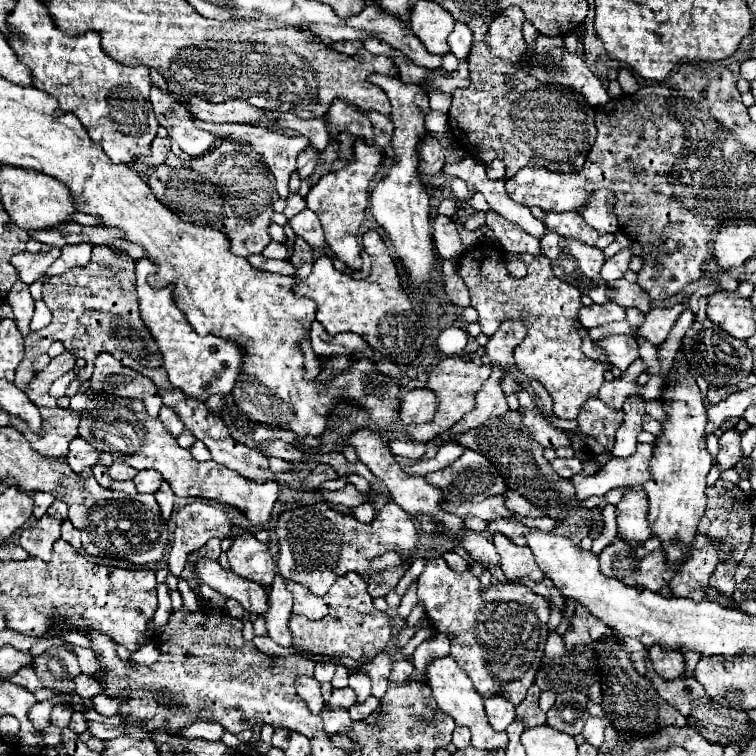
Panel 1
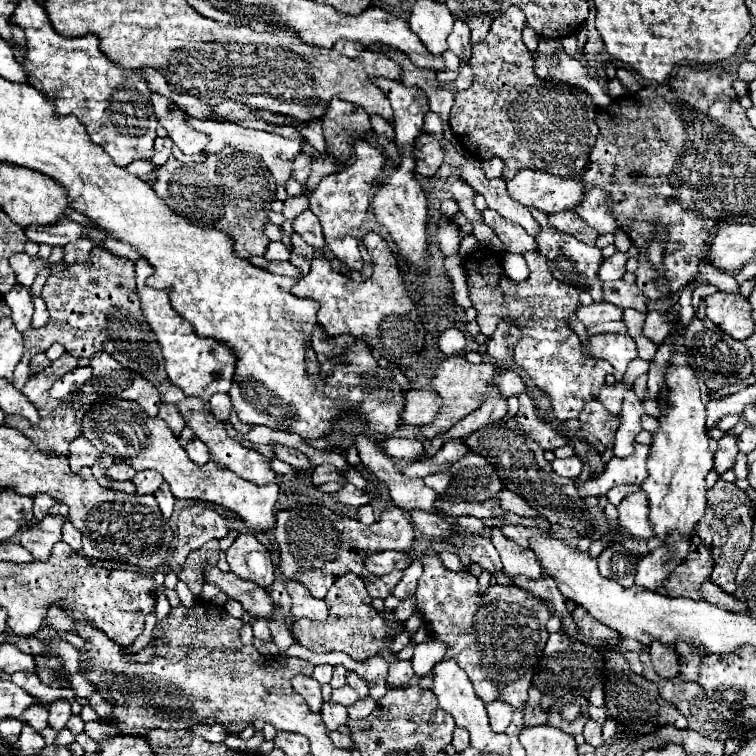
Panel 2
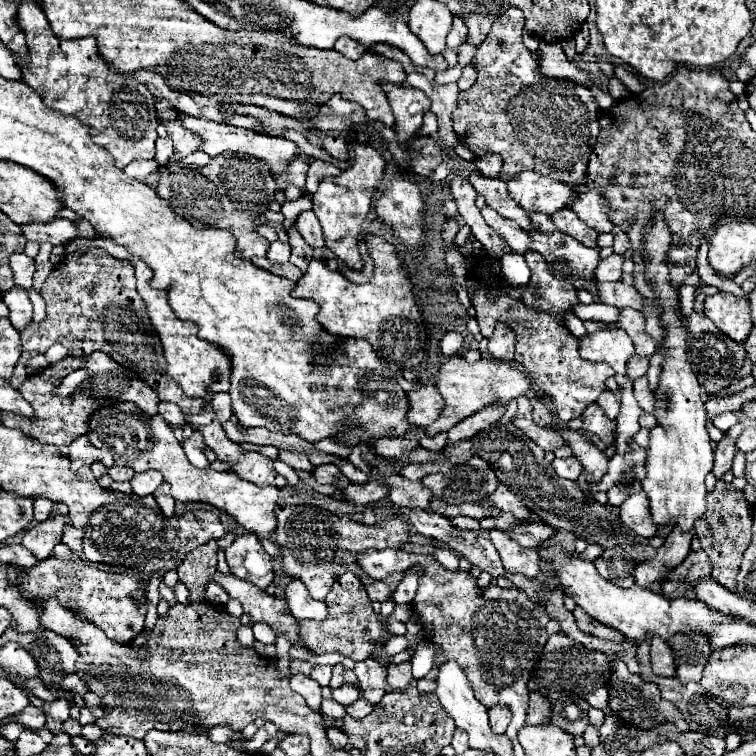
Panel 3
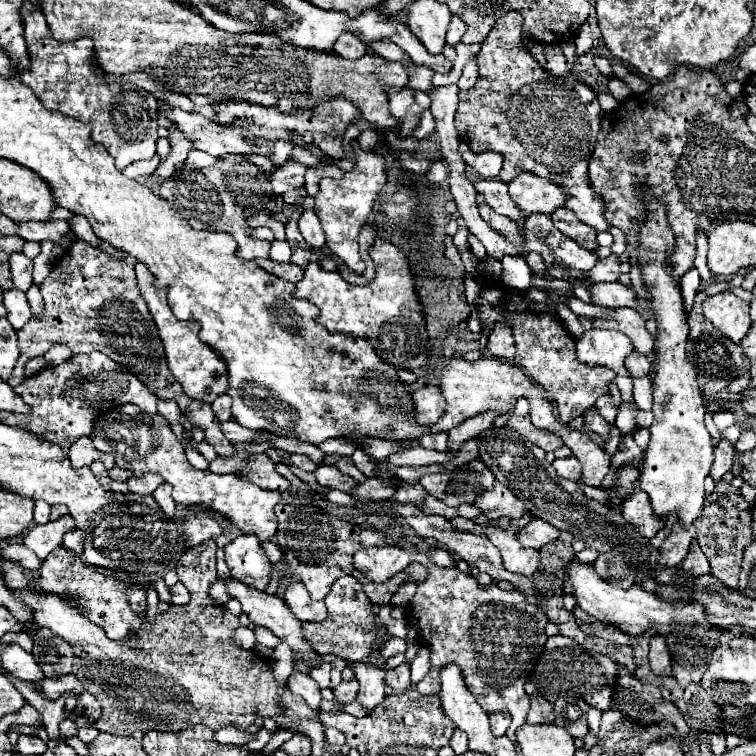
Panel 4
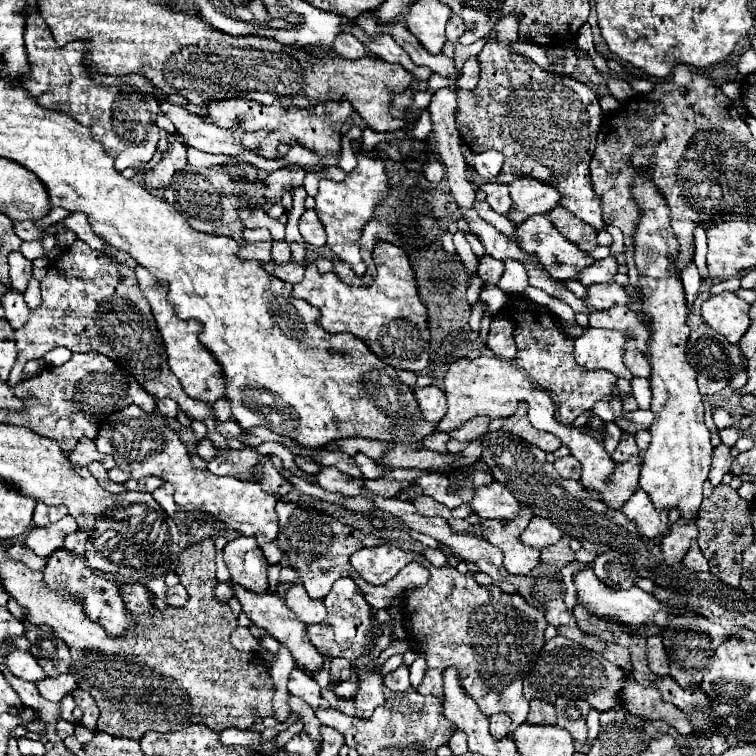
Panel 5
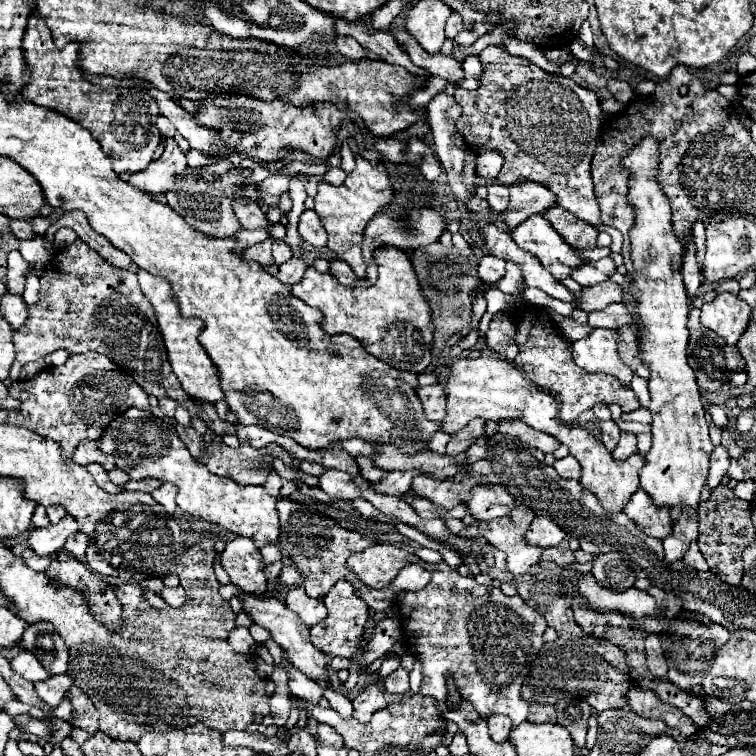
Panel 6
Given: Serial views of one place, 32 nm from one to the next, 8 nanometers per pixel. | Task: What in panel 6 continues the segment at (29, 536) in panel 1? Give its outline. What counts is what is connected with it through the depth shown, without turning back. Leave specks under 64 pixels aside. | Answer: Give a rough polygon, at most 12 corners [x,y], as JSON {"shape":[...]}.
{"shape":[[68,514],[58,524],[34,528],[28,544],[40,556],[62,550],[78,532]]}

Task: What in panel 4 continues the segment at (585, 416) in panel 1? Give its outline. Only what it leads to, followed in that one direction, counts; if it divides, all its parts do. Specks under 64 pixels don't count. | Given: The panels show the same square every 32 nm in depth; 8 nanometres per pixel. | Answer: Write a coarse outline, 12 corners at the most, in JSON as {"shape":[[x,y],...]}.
{"shape":[[590,408],[586,414],[586,430],[608,438],[610,424]]}

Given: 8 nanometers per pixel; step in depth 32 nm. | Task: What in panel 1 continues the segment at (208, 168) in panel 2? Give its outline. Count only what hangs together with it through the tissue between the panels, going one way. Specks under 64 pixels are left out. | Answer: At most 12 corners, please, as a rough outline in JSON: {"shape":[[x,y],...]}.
{"shape":[[170,152],[148,186],[182,220],[262,254],[278,200],[262,156]]}

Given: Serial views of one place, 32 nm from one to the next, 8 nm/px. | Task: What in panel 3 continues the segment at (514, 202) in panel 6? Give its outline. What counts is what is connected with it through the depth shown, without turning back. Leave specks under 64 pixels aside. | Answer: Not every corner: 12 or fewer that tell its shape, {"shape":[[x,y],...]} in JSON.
{"shape":[[532,170],[508,182],[522,208],[548,216],[568,206],[566,184]]}

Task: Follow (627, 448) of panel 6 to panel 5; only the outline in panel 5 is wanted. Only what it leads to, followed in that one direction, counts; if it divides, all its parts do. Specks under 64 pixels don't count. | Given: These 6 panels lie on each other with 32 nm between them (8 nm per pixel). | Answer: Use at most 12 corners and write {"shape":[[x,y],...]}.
{"shape":[[622,434],[616,448],[618,462],[638,456],[634,434]]}

